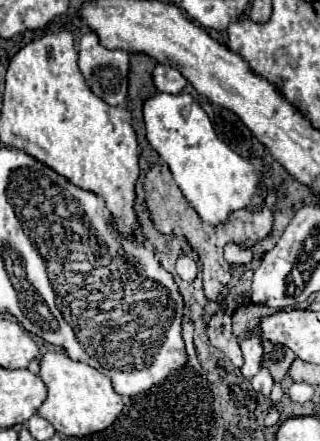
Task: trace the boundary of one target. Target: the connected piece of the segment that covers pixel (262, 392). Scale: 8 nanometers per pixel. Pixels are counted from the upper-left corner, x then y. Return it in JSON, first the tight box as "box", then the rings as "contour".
{"box":[250,369,274,401],"contour":[[[260,369],[260,373],[250,383],[252,383],[252,389],[258,393],[258,401],[268,399],[274,381],[270,381],[270,373],[266,373],[266,369]]]}

